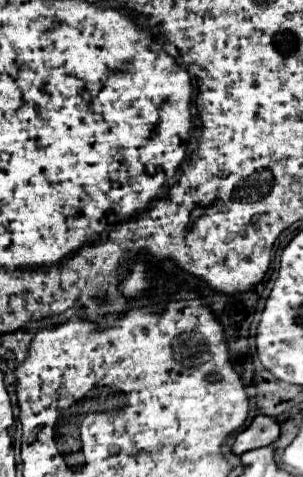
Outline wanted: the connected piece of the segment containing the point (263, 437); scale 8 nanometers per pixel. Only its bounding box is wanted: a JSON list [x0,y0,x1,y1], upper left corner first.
[231,415,279,455]

